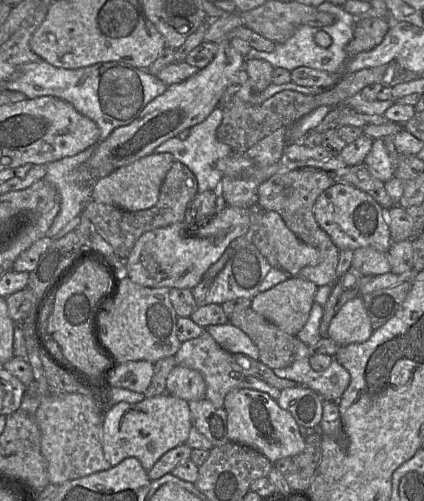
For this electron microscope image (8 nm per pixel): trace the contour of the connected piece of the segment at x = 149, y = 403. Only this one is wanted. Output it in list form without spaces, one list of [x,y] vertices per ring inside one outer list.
[[[168,393],[146,397],[141,402],[133,404],[106,404],[101,429],[104,457],[111,466],[128,457],[134,457],[148,472],[166,452],[186,443],[191,428],[189,403]]]

